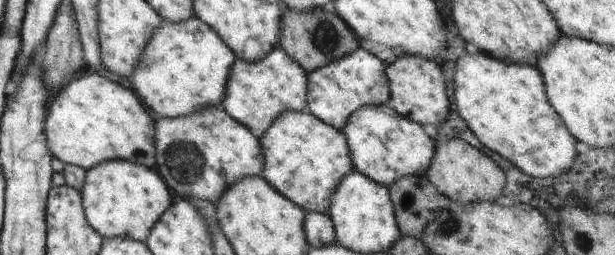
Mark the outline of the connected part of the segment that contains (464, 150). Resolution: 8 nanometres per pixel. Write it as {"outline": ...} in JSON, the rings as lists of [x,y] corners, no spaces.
{"outline":[[[458,138],[436,140],[435,154],[425,176],[452,202],[496,202],[506,185],[505,173],[484,152]]]}

